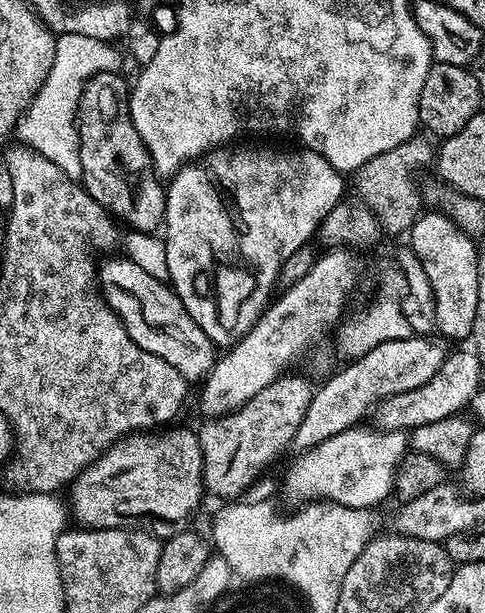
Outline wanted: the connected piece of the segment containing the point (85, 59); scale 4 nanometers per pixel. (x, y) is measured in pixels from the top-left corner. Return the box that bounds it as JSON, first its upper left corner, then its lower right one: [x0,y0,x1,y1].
[17,34,120,178]

